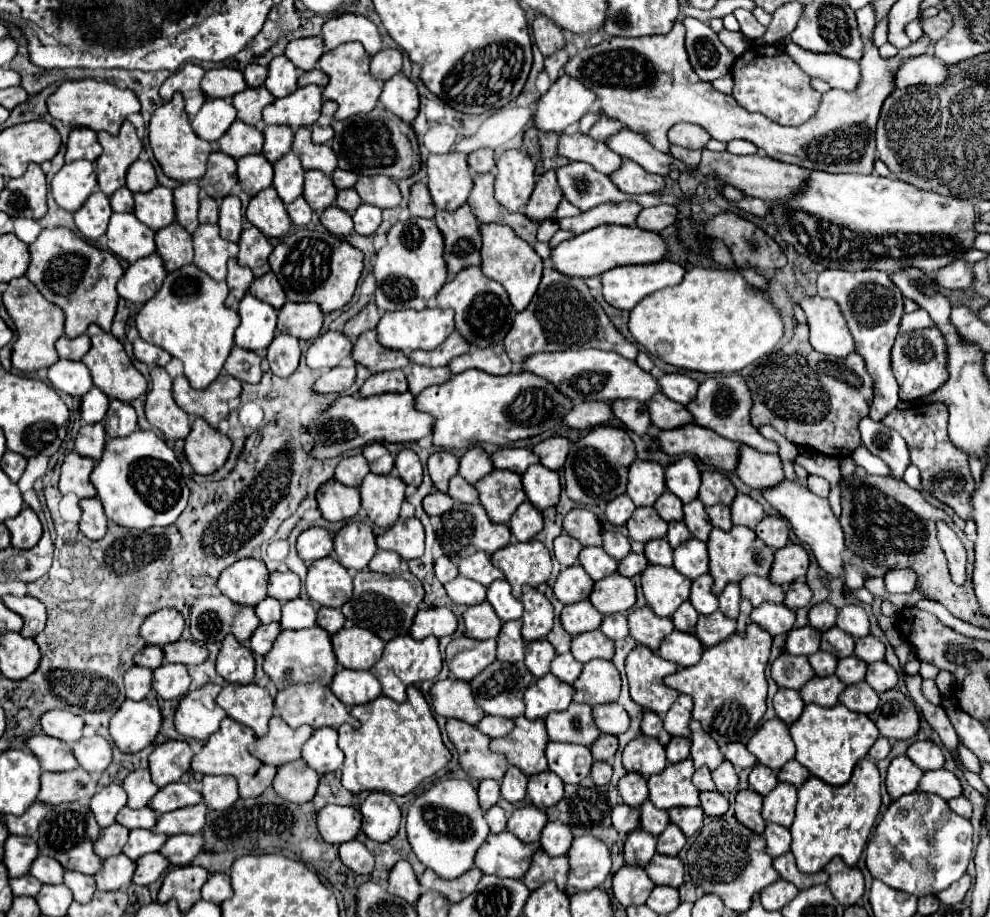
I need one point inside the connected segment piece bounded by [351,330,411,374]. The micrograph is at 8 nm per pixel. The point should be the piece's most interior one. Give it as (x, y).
(366, 351)

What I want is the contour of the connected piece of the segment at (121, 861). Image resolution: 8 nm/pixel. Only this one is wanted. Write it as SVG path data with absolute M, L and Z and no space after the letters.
M123 854L109 856L103 860L101 870L93 876L97 890L119 890L131 884L131 876L135 872L135 862Z

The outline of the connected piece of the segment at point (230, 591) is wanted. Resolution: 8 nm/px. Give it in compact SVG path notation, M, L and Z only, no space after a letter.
M243 558L221 572L217 588L235 604L257 606L267 596L267 580L269 570L263 560Z

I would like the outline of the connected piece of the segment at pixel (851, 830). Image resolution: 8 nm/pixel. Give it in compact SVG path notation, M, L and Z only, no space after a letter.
M863 758L847 784L843 786L829 786L823 780L811 776L807 784L799 788L797 794L797 816L791 826L791 852L797 860L797 868L803 872L819 872L825 864L839 856L849 866L855 866L863 854L875 818L881 806L881 778L877 766Z

